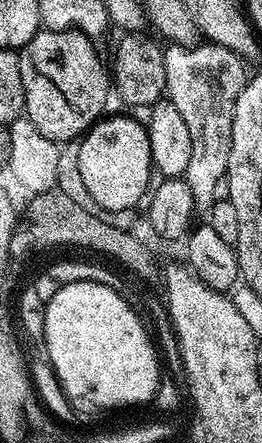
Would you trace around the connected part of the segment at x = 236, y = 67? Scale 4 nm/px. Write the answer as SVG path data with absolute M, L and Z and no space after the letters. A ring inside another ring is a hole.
M199 44L194 48L169 45L164 48L163 66L166 68L166 98L177 108L178 114L186 122L190 130L190 164L186 166L182 179L188 184L193 205L197 209L206 210L214 200L213 187L217 179L227 173L230 162L230 142L232 141L232 119L238 102L238 94L242 94L246 83L245 61L225 47L217 44Z

